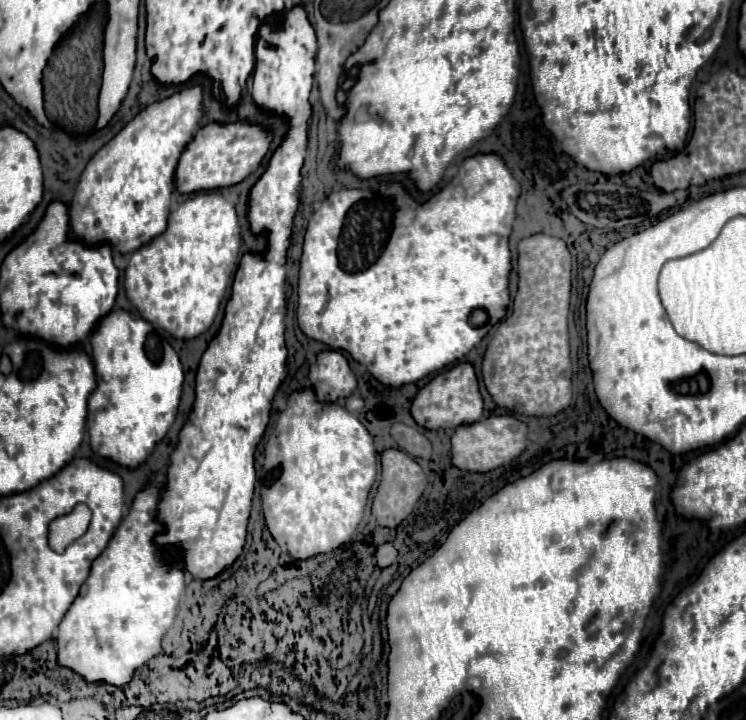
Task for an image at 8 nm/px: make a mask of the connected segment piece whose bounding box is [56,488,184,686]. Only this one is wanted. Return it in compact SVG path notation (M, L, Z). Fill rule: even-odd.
M146 488L136 494L126 520L122 520L118 526L104 554L92 562L88 580L58 626L56 662L62 668L74 670L86 682L104 682L112 686L124 686L124 682L130 682L132 674L140 670L140 666L162 652L162 636L174 622L180 594L184 592L184 570L180 562L160 556L158 548L154 546L152 538L162 532L162 526L156 522L158 494L160 492L156 488Z

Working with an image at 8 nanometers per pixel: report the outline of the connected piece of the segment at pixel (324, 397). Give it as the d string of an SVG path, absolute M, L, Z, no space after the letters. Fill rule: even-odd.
M324 350L310 366L310 386L320 402L340 402L356 388L356 378L342 352Z

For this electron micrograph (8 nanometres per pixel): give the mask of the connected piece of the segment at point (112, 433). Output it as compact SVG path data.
M112 310L108 316L104 316L94 334L90 336L90 346L92 346L92 362L96 370L96 390L92 392L88 400L88 434L90 434L90 446L92 450L122 466L128 470L134 470L146 462L154 446L166 436L168 428L172 426L178 404L180 404L180 394L182 394L182 382L184 382L184 372L178 354L170 346L154 326L142 318L132 318L124 310Z

